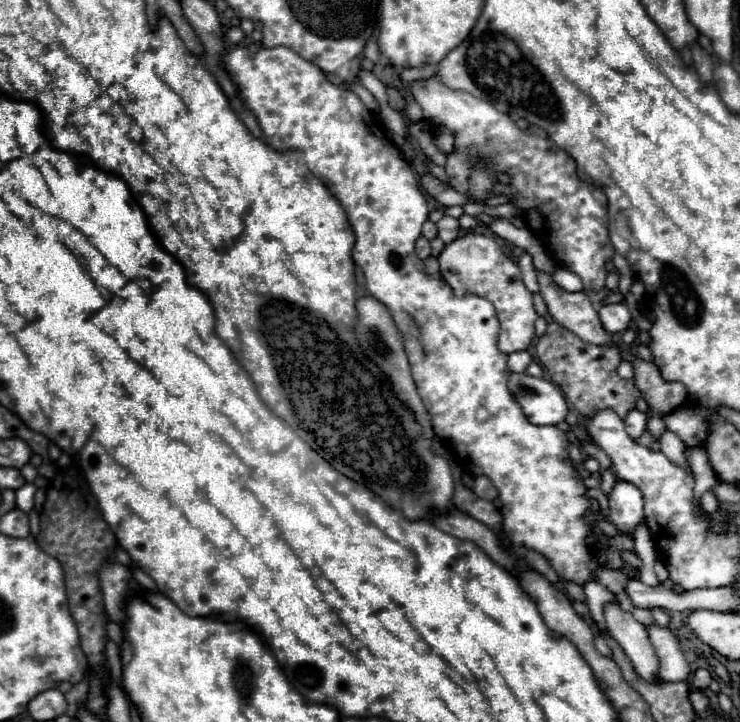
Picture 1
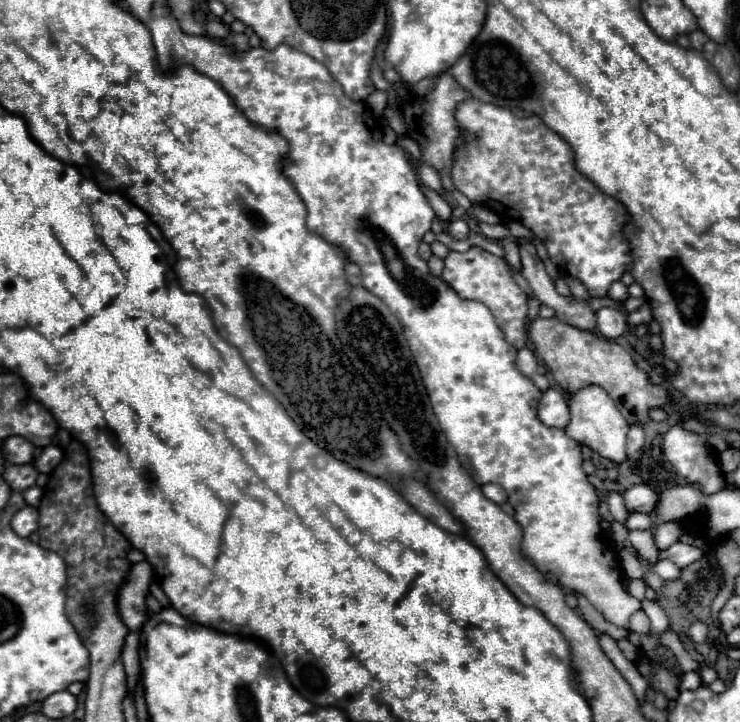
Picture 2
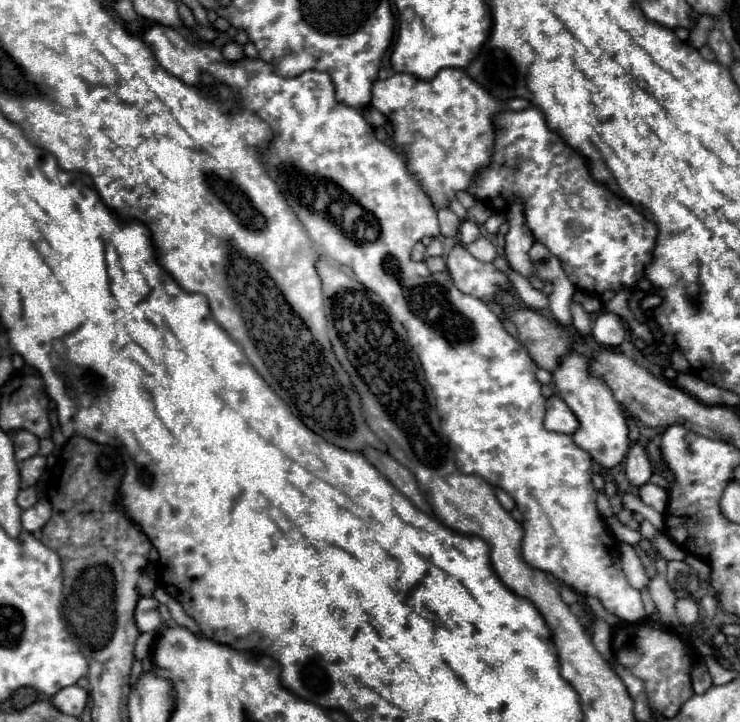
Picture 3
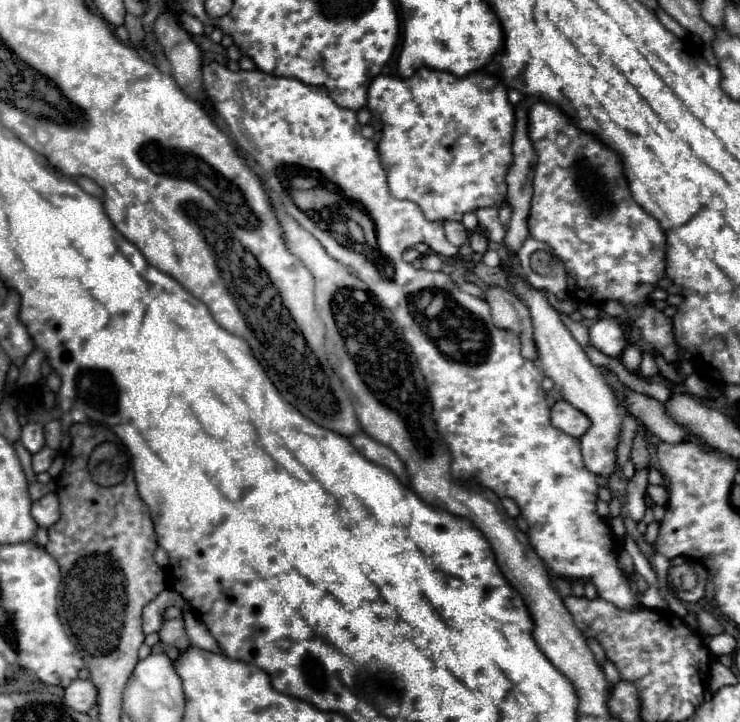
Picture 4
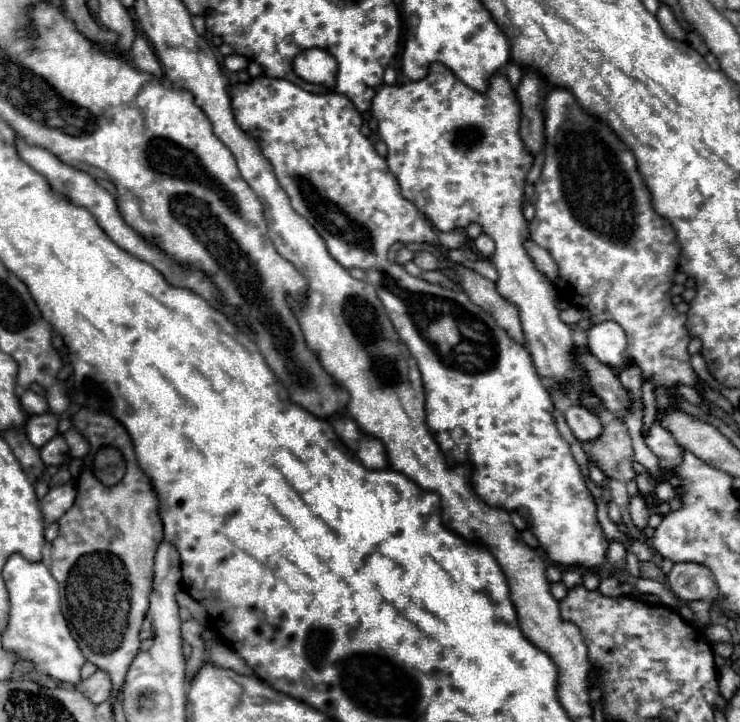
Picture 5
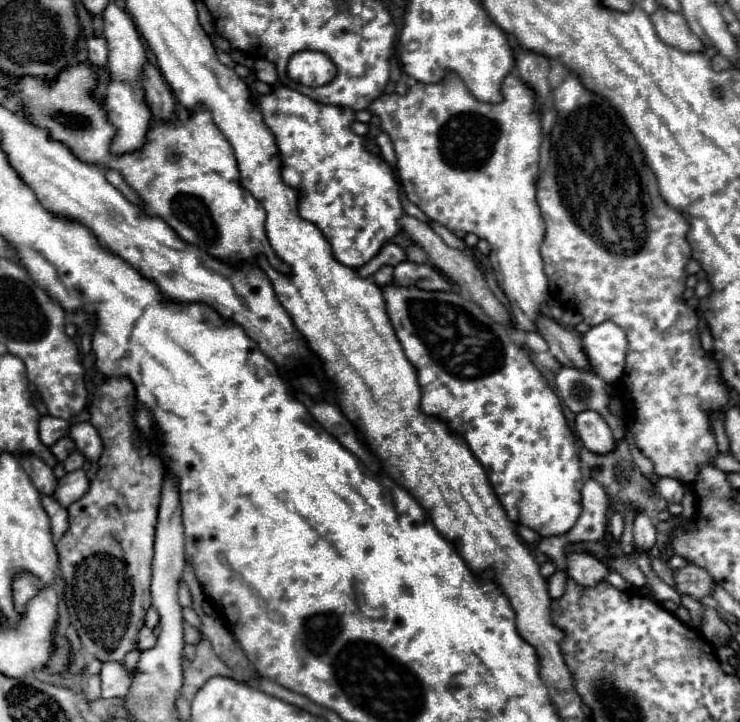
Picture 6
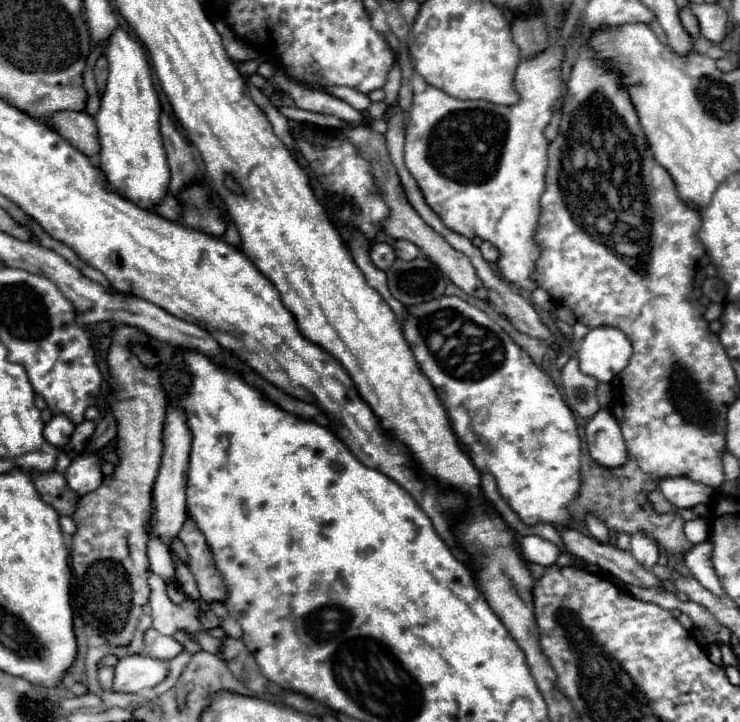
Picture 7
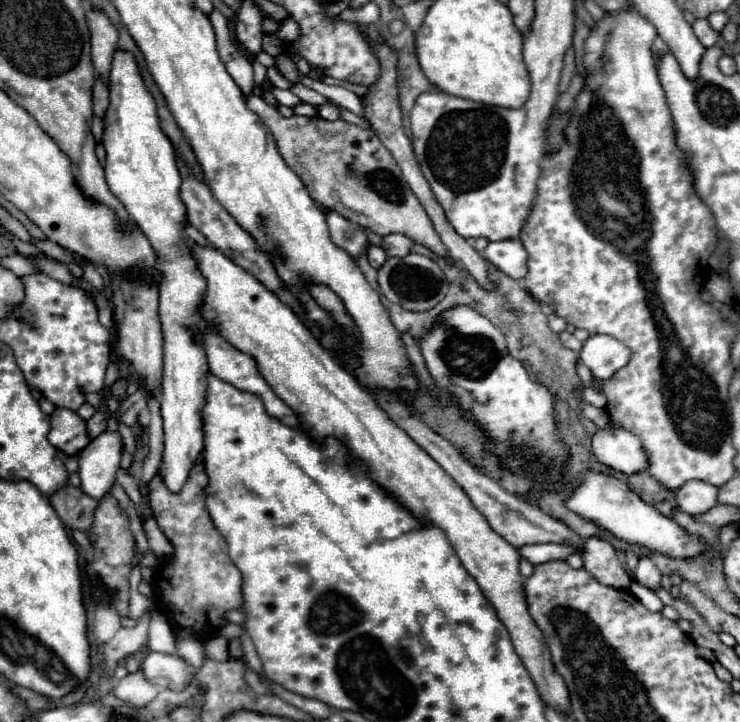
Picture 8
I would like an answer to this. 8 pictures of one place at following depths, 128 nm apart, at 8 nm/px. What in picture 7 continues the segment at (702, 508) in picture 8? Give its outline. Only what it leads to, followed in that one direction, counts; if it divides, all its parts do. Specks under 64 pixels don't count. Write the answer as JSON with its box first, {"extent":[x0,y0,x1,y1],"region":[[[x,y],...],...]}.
{"extent":[660,478,714,508],"region":[[[688,478],[660,480],[660,490],[664,498],[676,508],[694,508],[698,504],[708,504],[714,498],[712,488]]]}

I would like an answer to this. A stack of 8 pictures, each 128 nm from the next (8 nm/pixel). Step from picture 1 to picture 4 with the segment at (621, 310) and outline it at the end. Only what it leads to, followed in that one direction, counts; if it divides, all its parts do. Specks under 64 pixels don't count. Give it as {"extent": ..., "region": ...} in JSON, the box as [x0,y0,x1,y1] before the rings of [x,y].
{"extent":[590,318,626,356],"region":[[[600,318],[590,326],[590,342],[606,356],[620,356],[626,348],[626,336],[618,318]]]}

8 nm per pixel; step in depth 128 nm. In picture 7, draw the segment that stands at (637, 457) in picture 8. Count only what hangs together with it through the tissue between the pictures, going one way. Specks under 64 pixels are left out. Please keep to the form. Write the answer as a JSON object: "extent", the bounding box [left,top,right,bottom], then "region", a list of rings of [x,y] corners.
{"extent":[586,410,628,468],"region":[[[600,410],[586,424],[590,456],[604,468],[618,468],[628,460],[628,450],[618,422],[608,410]]]}

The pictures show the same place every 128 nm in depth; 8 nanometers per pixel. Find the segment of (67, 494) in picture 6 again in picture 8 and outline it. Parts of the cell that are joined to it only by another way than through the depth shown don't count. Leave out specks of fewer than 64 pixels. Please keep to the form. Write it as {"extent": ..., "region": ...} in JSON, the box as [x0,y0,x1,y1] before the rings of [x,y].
{"extent":[78,432,122,498],"region":[[[102,432],[90,446],[78,456],[82,490],[92,498],[102,498],[116,482],[116,470],[122,460],[122,436],[120,432]]]}

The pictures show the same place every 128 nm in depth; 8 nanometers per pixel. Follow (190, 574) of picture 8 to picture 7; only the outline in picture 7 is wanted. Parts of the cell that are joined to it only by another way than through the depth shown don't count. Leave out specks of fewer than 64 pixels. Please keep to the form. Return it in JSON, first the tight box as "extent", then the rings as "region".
{"extent":[180,516,228,602],"region":[[[188,516],[184,522],[184,528],[180,530],[180,542],[186,546],[188,552],[188,570],[194,574],[198,590],[200,590],[200,602],[224,602],[228,598],[228,590],[224,584],[222,574],[216,570],[210,546],[206,544],[204,534],[198,530],[196,522]]]}

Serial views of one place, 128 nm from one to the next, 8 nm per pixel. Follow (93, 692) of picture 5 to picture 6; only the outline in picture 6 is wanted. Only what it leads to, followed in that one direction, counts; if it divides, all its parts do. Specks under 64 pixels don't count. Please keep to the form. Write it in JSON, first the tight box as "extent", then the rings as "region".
{"extent":[100,662,136,698],"region":[[[112,662],[104,664],[100,672],[102,698],[126,696],[132,684],[132,676],[136,676],[136,670],[128,670],[124,664],[112,664]]]}

